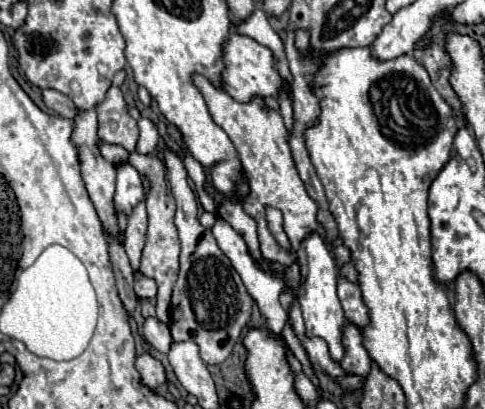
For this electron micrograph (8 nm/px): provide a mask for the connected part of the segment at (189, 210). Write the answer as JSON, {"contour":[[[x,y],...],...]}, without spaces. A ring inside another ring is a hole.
{"contour":[[[166,147],[164,163],[172,195],[176,199],[174,223],[178,227],[182,245],[180,275],[172,293],[172,311],[168,327],[176,343],[194,341],[200,347],[200,357],[208,365],[218,365],[232,353],[234,343],[240,339],[242,329],[248,325],[252,313],[252,297],[248,295],[236,269],[230,265],[230,259],[220,251],[212,231],[200,225],[198,203],[188,185],[188,173],[180,155]]]}

